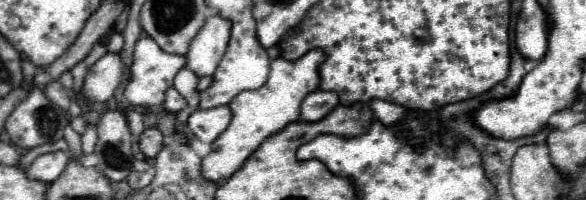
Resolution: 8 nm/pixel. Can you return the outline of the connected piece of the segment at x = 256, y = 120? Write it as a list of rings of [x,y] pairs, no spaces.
[[[308,50],[308,54],[304,54],[296,62],[290,62],[282,56],[274,58],[270,64],[268,82],[258,90],[240,92],[230,102],[232,120],[230,120],[228,128],[212,142],[212,152],[202,160],[202,176],[206,180],[230,178],[244,164],[244,160],[260,146],[260,142],[264,142],[268,136],[280,132],[290,122],[298,122],[302,100],[310,92],[318,90],[318,86],[320,86],[318,66],[324,64],[324,58],[326,58],[324,50]]]

